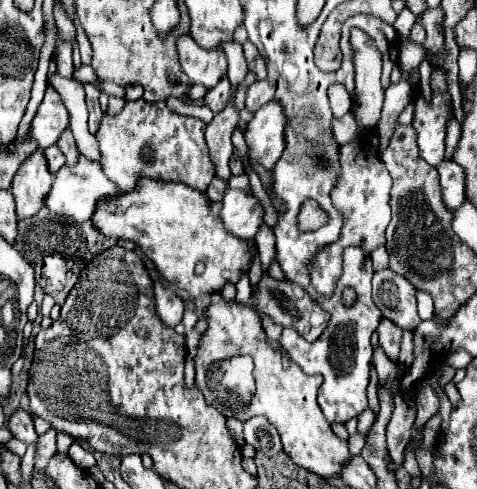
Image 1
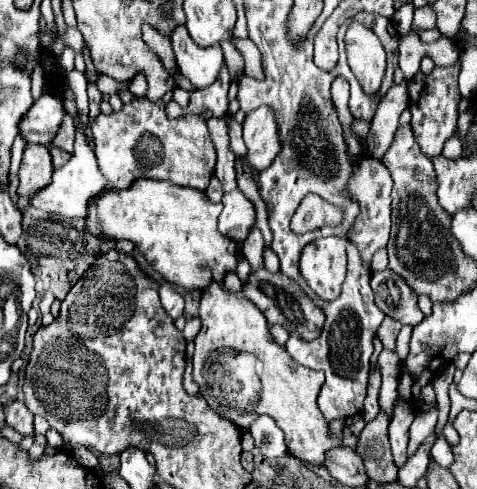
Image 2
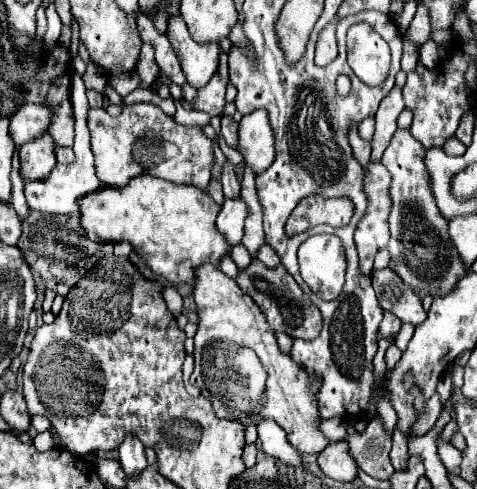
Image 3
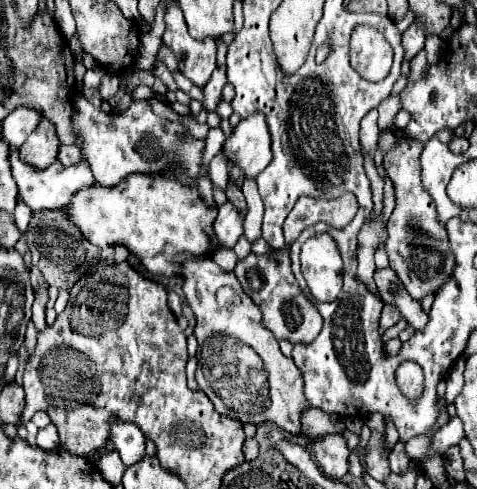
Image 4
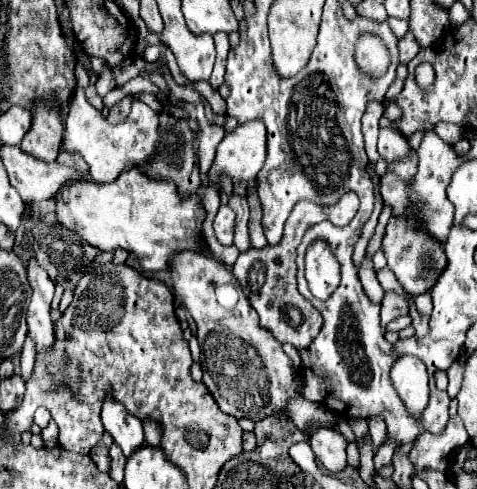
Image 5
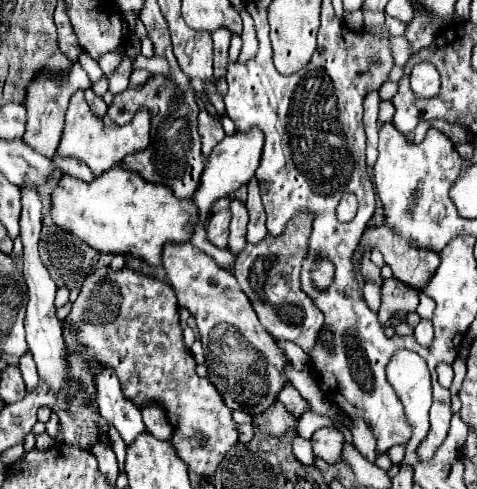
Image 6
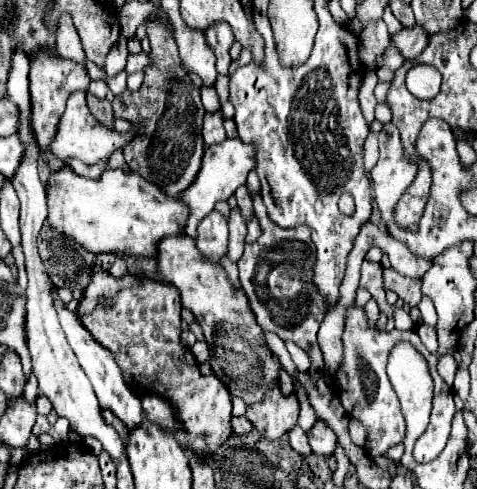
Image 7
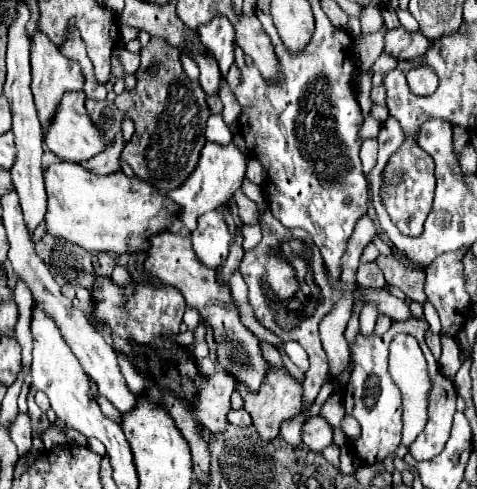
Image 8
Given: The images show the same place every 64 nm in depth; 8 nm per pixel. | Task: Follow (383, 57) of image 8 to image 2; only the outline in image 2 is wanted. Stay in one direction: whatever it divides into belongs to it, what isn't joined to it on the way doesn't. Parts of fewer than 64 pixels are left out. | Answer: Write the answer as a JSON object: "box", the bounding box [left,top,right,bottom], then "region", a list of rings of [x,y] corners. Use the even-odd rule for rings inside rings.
{"box":[412,6,436,32],"region":[[[430,6],[416,8],[416,12],[414,12],[414,22],[412,22],[412,30],[414,30],[414,32],[428,30],[428,24],[436,24],[434,10],[432,10]]]}

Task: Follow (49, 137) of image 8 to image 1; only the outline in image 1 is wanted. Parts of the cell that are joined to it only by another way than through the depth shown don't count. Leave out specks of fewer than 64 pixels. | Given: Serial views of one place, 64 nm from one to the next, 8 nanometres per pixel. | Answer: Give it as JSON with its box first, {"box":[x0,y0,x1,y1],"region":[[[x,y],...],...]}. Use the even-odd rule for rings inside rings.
{"box":[96,98,214,192],"region":[[[144,98],[130,100],[120,114],[104,114],[98,126],[96,140],[102,154],[102,170],[120,192],[130,192],[144,176],[164,182],[180,182],[206,192],[214,178],[214,164],[204,140],[204,128],[206,124],[200,118],[174,114],[166,102],[146,102]]]}

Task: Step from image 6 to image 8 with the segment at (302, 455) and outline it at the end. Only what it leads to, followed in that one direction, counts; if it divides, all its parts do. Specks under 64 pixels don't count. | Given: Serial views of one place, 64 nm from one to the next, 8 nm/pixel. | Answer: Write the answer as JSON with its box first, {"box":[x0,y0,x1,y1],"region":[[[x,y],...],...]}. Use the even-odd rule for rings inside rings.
{"box":[280,418,302,446],"region":[[[302,418],[288,420],[280,426],[280,438],[292,446],[298,446],[302,442],[300,434],[302,434]]]}

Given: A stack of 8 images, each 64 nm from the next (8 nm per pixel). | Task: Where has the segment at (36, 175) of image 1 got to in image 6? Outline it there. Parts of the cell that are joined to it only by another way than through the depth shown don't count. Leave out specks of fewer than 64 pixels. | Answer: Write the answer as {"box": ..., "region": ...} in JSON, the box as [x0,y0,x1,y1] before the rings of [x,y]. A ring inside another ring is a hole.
{"box":[24,62,90,158],"region":[[[74,62],[72,68],[68,70],[68,74],[58,74],[58,76],[48,76],[46,72],[36,74],[36,78],[32,78],[28,82],[28,94],[26,94],[26,108],[28,108],[28,122],[26,122],[26,132],[24,132],[24,140],[28,142],[28,146],[32,146],[36,152],[40,152],[46,158],[52,158],[56,152],[56,144],[60,142],[60,132],[64,128],[64,114],[68,108],[68,100],[76,90],[88,90],[90,88],[90,78],[84,72],[84,68]]]}

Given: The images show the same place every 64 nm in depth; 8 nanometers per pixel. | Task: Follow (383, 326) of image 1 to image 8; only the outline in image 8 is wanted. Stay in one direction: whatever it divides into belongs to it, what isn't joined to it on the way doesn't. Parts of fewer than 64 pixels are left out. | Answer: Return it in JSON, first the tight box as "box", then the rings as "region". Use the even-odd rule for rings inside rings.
{"box":[376,256,426,302],"region":[[[378,256],[376,264],[386,276],[386,282],[390,286],[398,286],[410,300],[424,302],[426,292],[424,292],[424,282],[426,282],[426,272],[422,268],[408,268],[406,264],[398,262],[394,256]]]}

